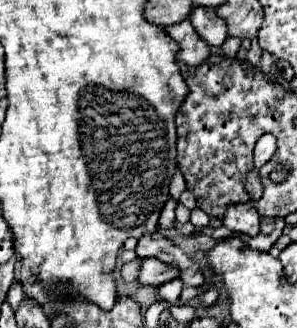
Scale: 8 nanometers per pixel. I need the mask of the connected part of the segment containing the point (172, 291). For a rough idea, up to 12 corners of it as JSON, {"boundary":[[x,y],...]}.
{"boundary":[[179,278],[157,288],[161,300],[177,302],[183,284]]}

